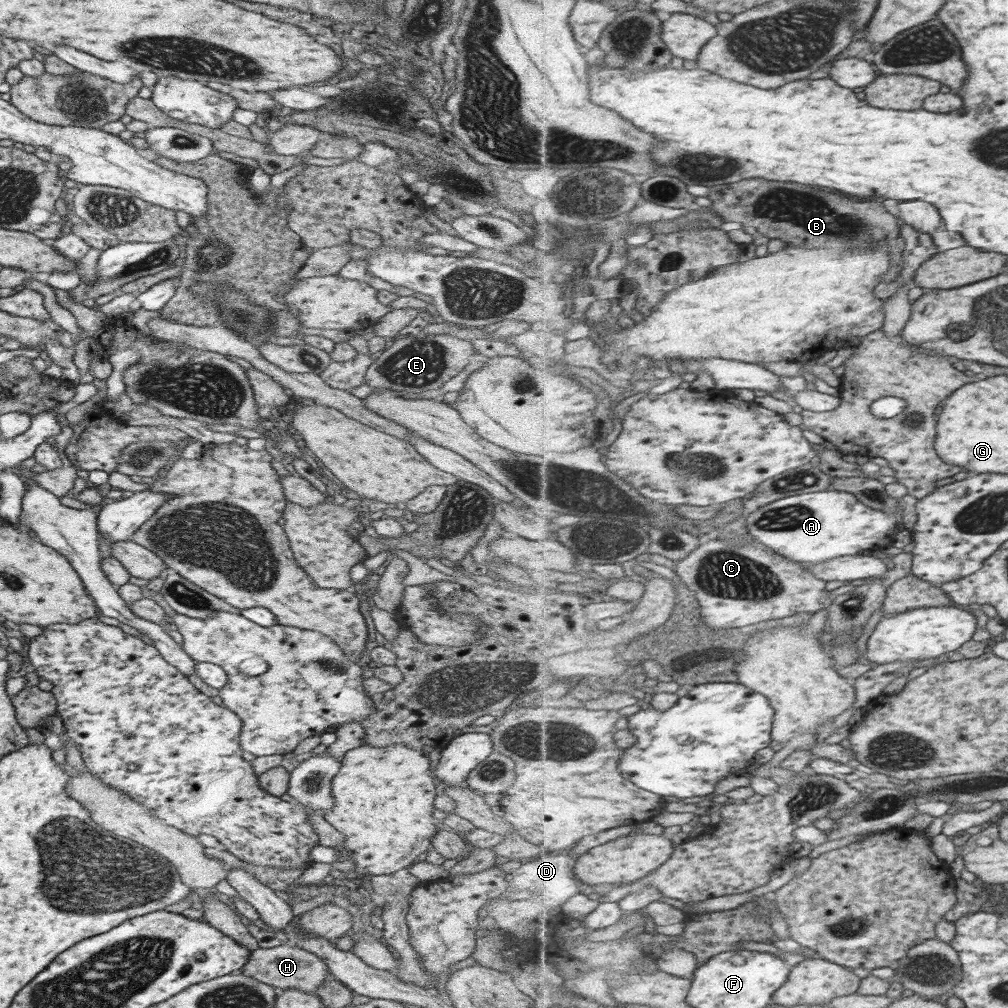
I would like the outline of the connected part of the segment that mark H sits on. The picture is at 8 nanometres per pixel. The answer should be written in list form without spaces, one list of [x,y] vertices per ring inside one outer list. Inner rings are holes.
[[[289,943],[273,946],[273,948],[258,947],[251,951],[247,958],[247,962],[242,966],[240,972],[272,986],[276,991],[294,988],[301,992],[312,993],[322,985],[326,978],[332,977],[327,965],[321,959]]]

